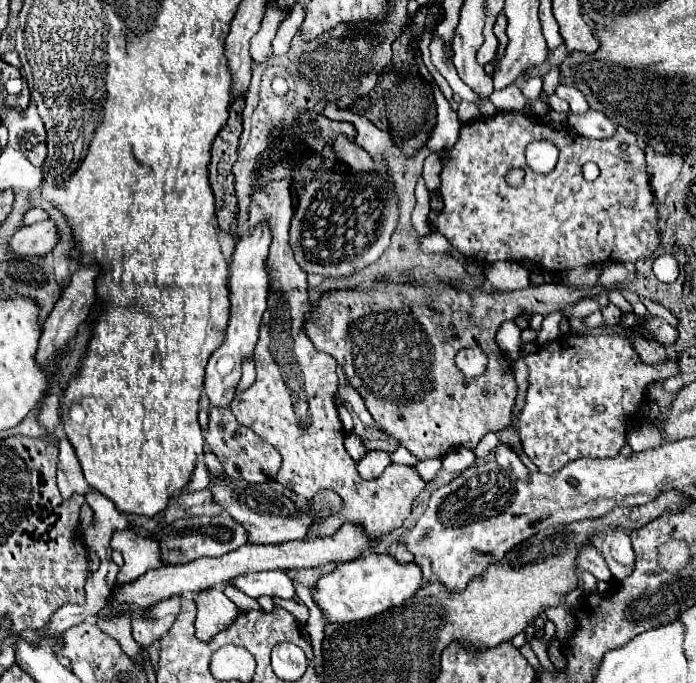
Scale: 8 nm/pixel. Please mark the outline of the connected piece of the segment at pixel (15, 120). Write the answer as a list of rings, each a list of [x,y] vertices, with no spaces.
[[[31,101],[27,109],[7,109],[3,125],[9,129],[9,145],[33,163],[43,165],[47,159],[47,131],[37,113],[35,103]]]

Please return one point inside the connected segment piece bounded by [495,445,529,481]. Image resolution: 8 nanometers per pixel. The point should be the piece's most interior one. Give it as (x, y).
(506, 457)

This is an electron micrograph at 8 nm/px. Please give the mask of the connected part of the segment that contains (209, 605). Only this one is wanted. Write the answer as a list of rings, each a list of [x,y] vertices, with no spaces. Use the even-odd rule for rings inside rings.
[[[211,587],[207,591],[197,593],[197,637],[201,641],[209,641],[213,635],[223,631],[239,613],[241,609],[225,597],[225,593],[219,587]]]

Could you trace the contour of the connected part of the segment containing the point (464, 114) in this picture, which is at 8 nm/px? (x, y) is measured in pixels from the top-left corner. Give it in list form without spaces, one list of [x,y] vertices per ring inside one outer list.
[[[461,101],[459,103],[459,108],[457,110],[459,120],[462,123],[467,123],[478,119],[480,116],[480,111],[475,103]]]

